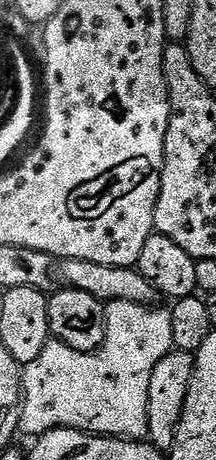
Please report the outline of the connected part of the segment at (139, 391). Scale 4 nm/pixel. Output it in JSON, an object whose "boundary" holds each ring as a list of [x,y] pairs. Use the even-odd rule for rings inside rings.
{"boundary":[[[139,303],[113,305],[105,312],[105,344],[96,353],[73,351],[65,343],[51,341],[35,357],[35,361],[24,364],[21,376],[21,417],[19,431],[23,436],[40,437],[49,431],[65,428],[82,431],[84,435],[96,435],[110,441],[127,439],[148,440],[147,393],[151,389],[151,373],[155,365],[163,361],[174,350],[173,316],[168,310],[148,311],[148,306]]]}

